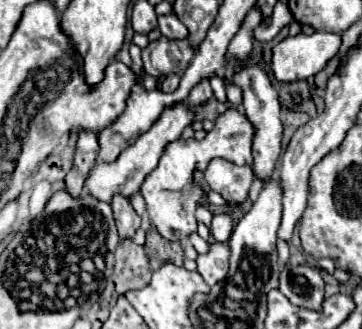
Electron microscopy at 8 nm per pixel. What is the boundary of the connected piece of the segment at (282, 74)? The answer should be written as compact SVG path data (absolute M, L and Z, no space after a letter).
M316 31L314 35L286 37L272 49L270 69L276 81L294 83L314 77L336 55L340 35Z

